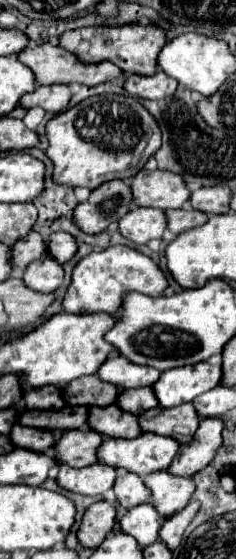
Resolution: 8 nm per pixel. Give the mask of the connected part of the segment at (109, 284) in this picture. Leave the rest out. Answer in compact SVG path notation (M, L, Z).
M119 244L101 252L91 252L75 266L71 286L63 298L63 308L65 312L75 312L75 314L107 312L117 316L121 314L119 310L123 306L125 294L141 292L147 296L163 296L167 286L169 286L167 276L149 256Z

